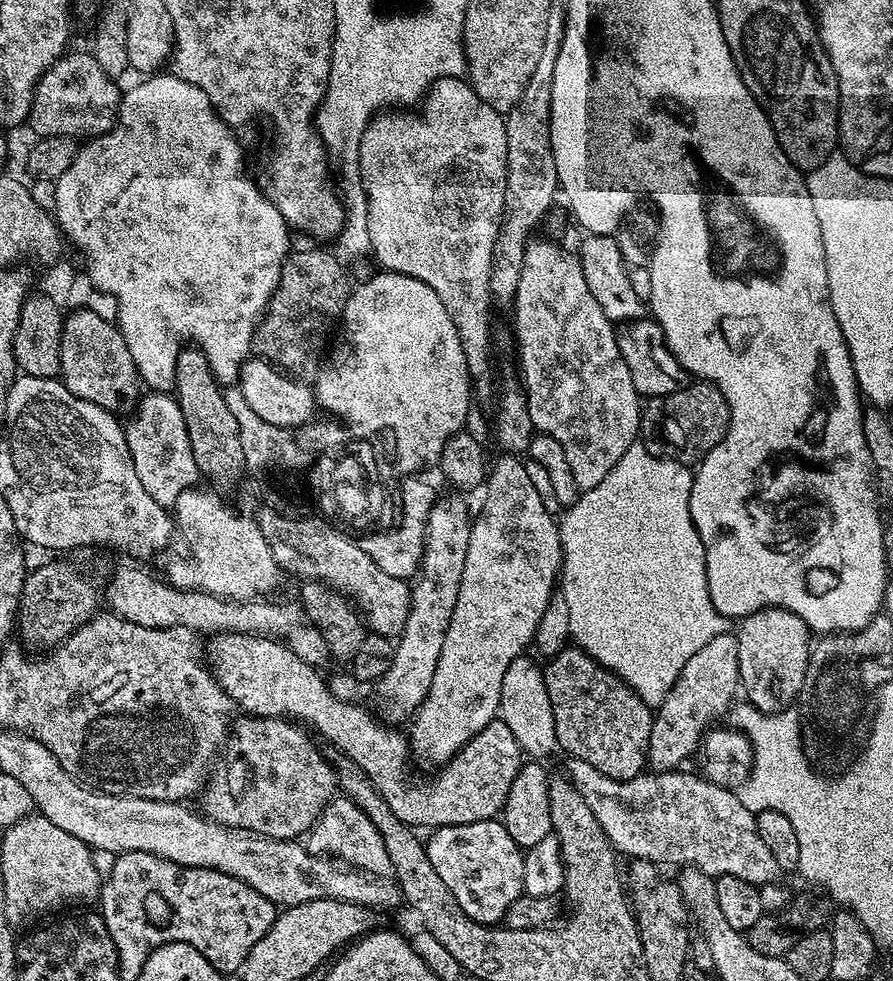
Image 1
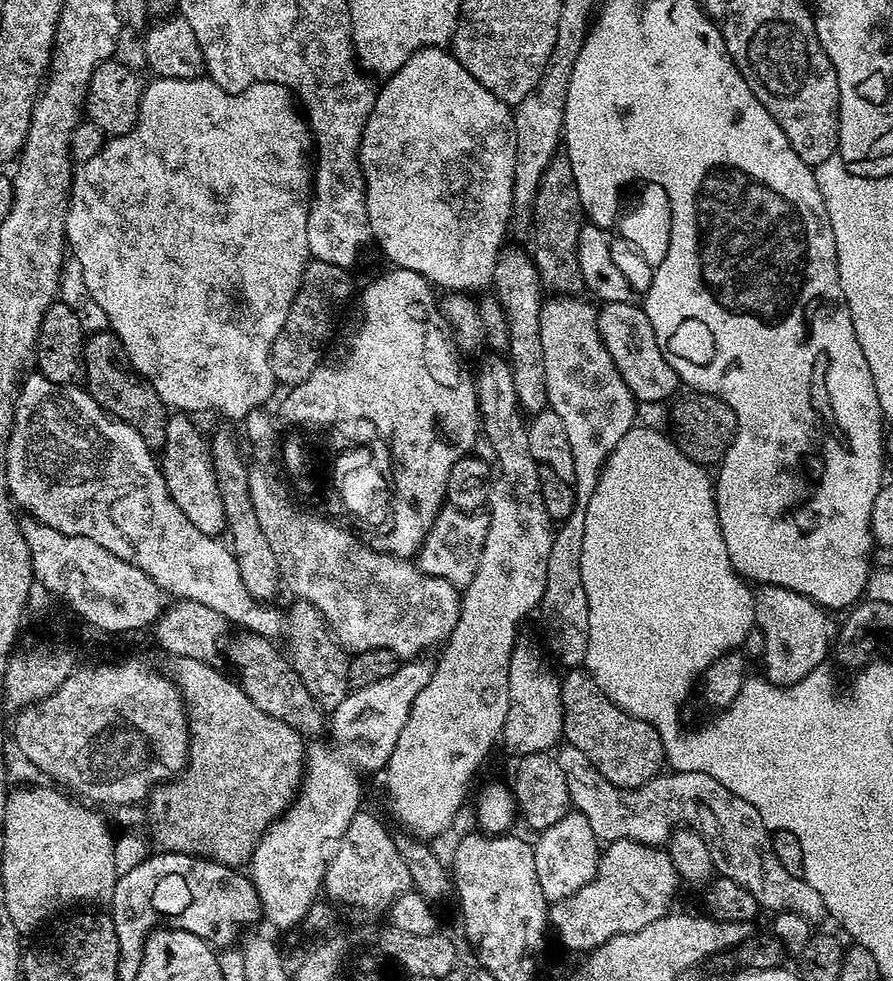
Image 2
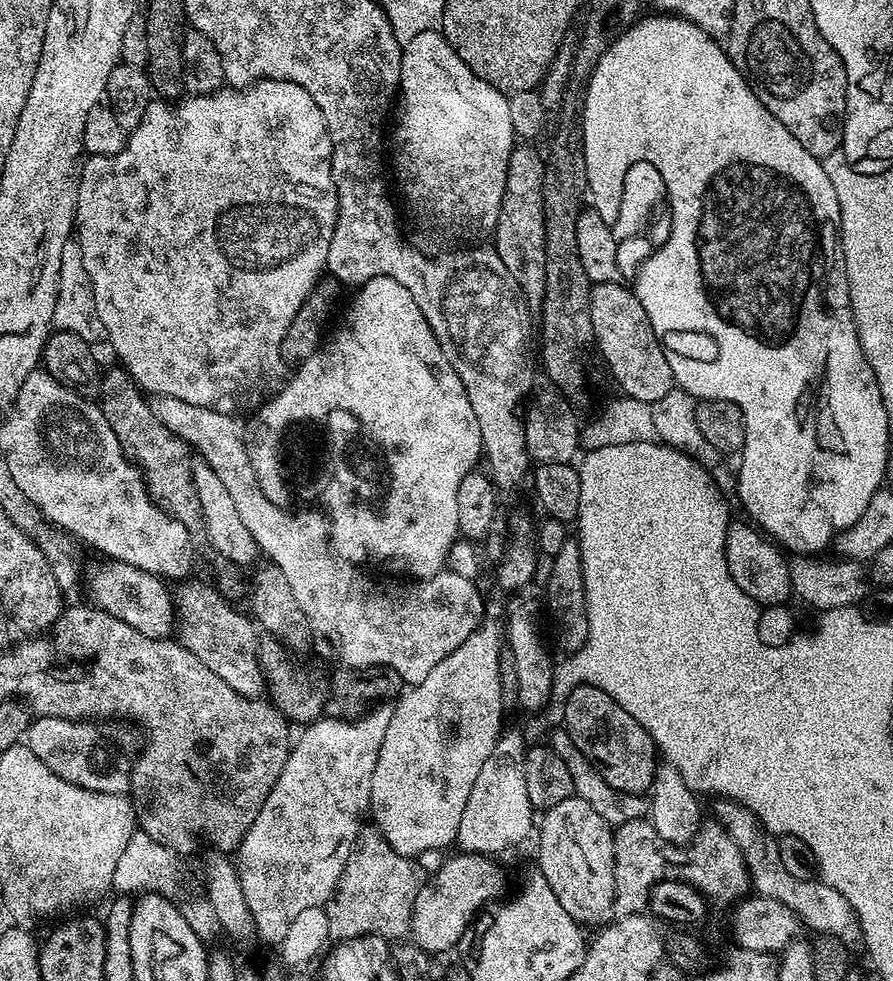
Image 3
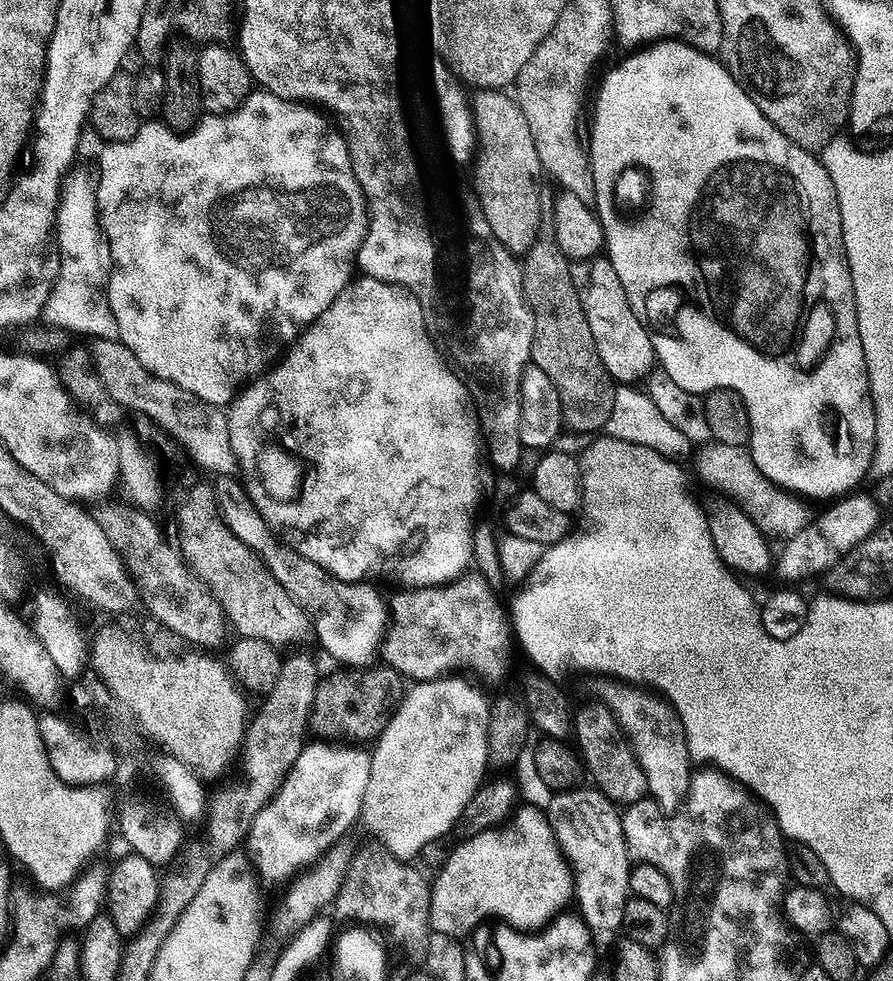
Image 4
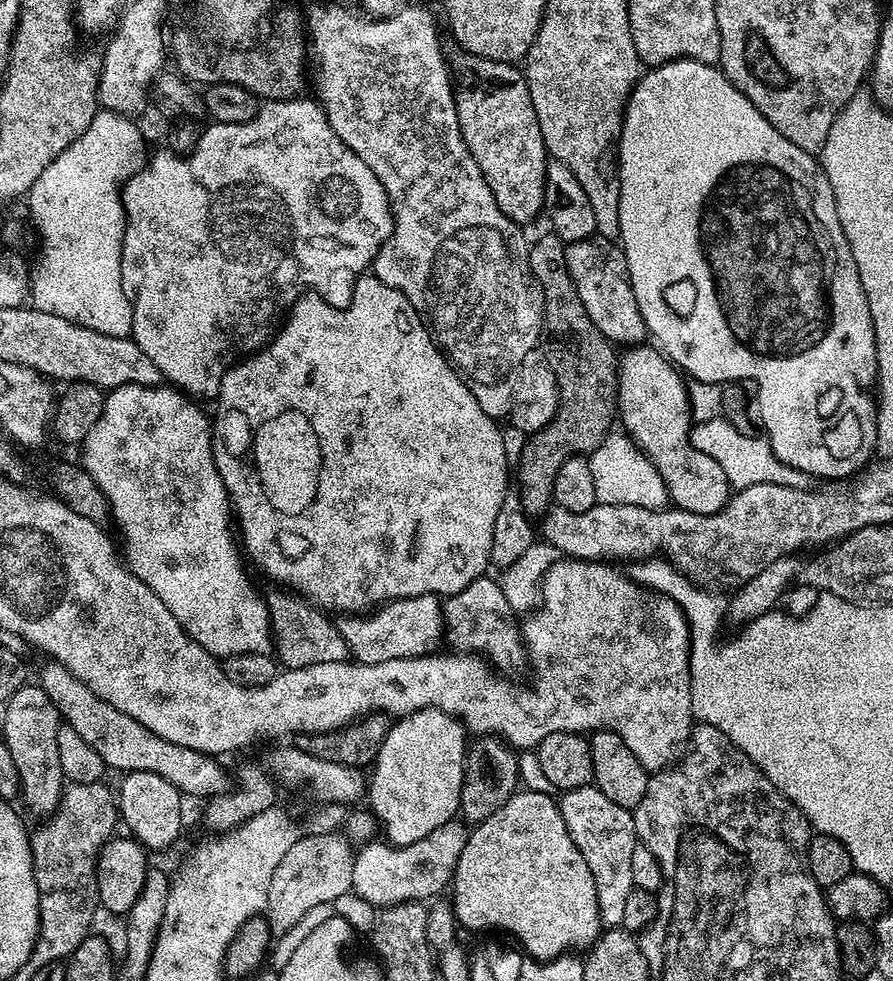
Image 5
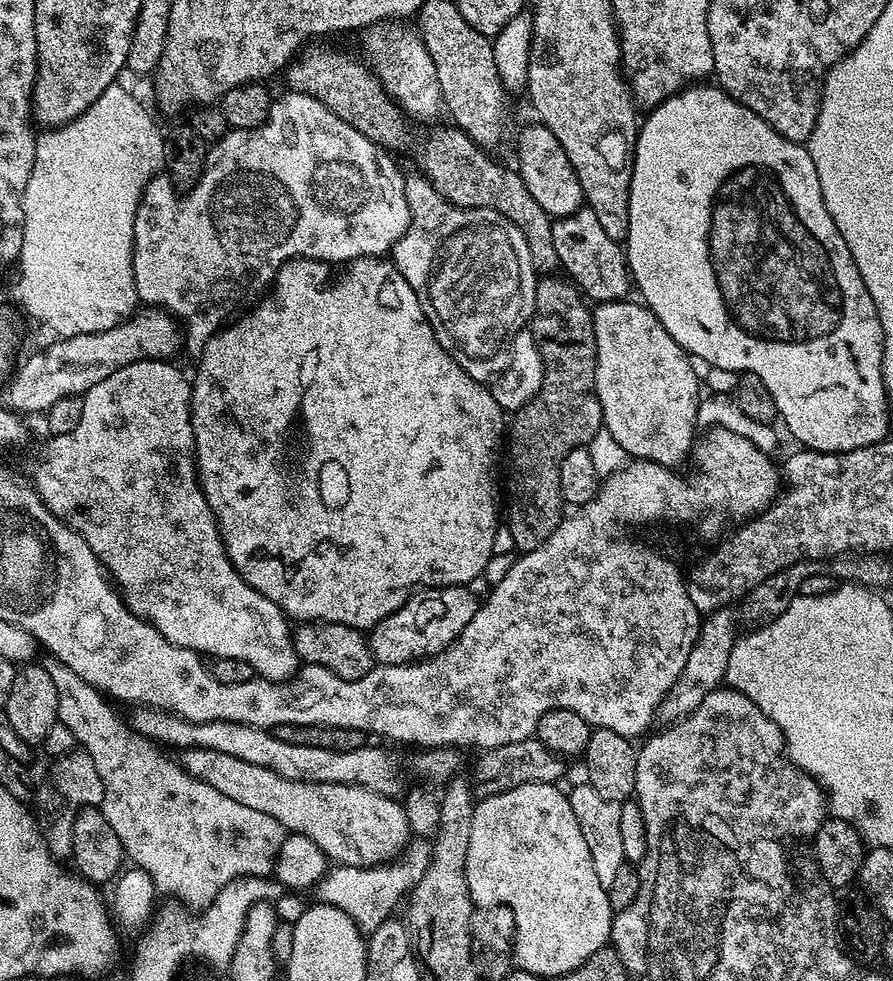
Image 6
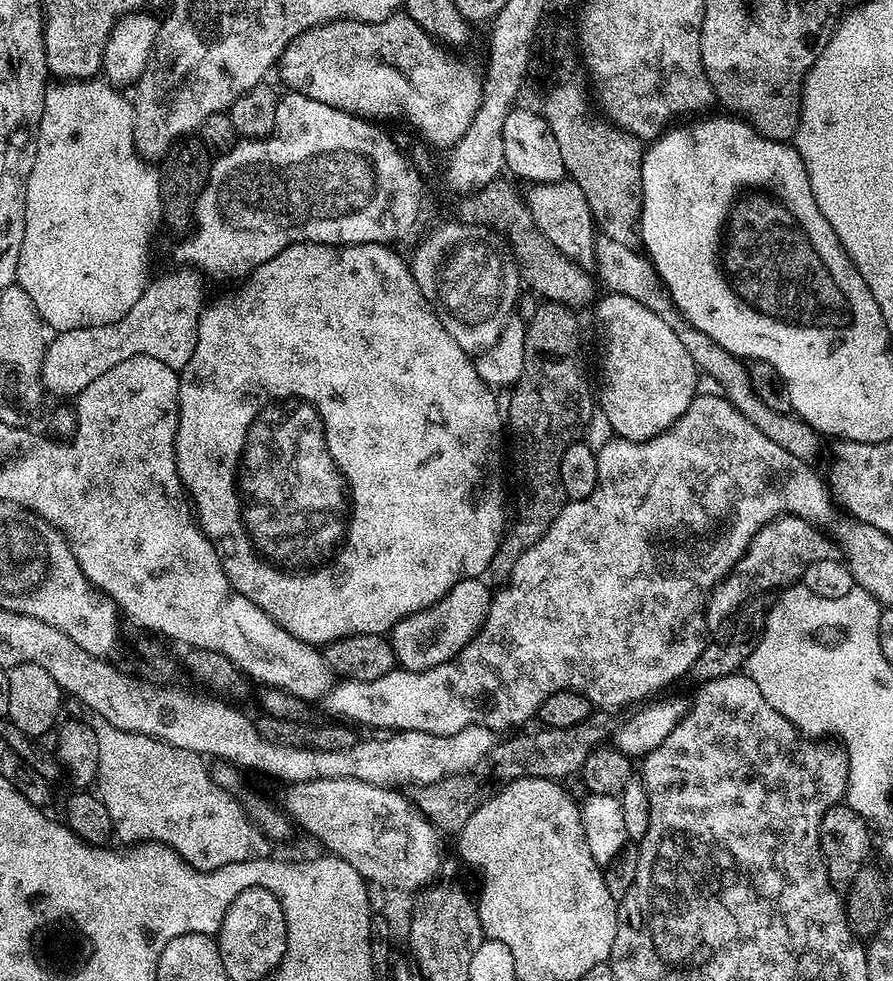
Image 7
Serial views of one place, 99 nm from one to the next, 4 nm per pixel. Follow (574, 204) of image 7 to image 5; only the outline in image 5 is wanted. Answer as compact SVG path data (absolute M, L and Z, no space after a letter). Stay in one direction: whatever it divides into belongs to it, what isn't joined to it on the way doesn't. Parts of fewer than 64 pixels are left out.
M603 238L573 240L565 247L564 257L568 277L574 282L574 290L578 290L578 298L582 298L586 314L590 314L600 333L616 346L622 342L632 346L643 341L640 339L646 336L646 325L636 305L623 247Z

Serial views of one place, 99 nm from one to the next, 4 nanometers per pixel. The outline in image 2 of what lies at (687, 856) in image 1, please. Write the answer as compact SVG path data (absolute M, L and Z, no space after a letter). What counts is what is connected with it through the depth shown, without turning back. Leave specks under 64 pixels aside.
M572 744L559 745L555 751L558 768L566 780L568 800L571 807L587 818L590 828L599 841L612 843L615 840L634 840L656 847L665 845L667 839L677 826L690 826L704 839L712 855L712 867L719 875L738 882L738 886L746 886L750 894L754 894L757 905L761 909L774 908L776 912L796 912L809 922L816 922L826 909L818 890L810 886L800 876L792 876L782 862L778 862L778 854L772 849L770 829L762 822L758 810L750 806L748 800L740 797L740 793L726 790L716 776L702 774L698 770L670 770L657 773L649 780L634 788L620 788L598 773L597 768L590 762L582 750Z

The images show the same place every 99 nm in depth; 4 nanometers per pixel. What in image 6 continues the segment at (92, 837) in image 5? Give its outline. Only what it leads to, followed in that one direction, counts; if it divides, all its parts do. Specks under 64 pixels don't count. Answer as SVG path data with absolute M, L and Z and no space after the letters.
M85 750L68 752L60 756L48 768L48 777L40 784L40 793L36 796L38 811L38 830L43 833L49 845L49 851L57 858L72 856L72 831L75 816L80 808L88 805L103 805L104 787L98 770L94 770L94 758Z

